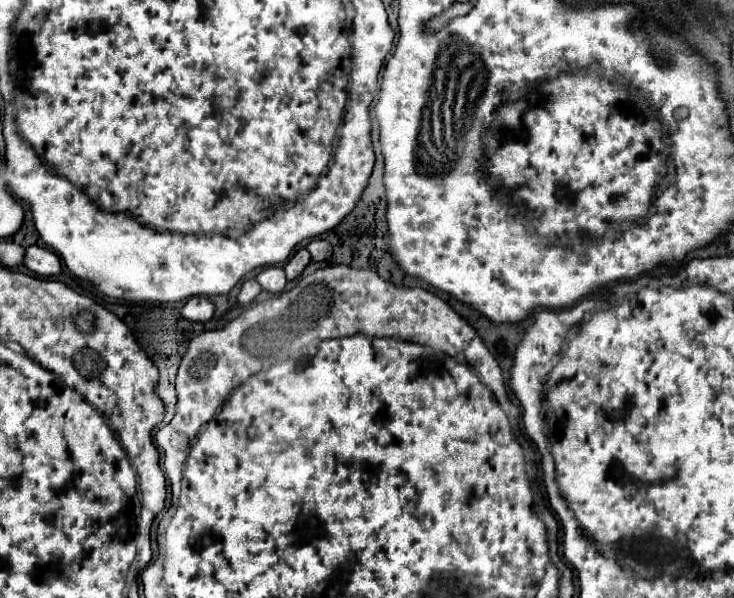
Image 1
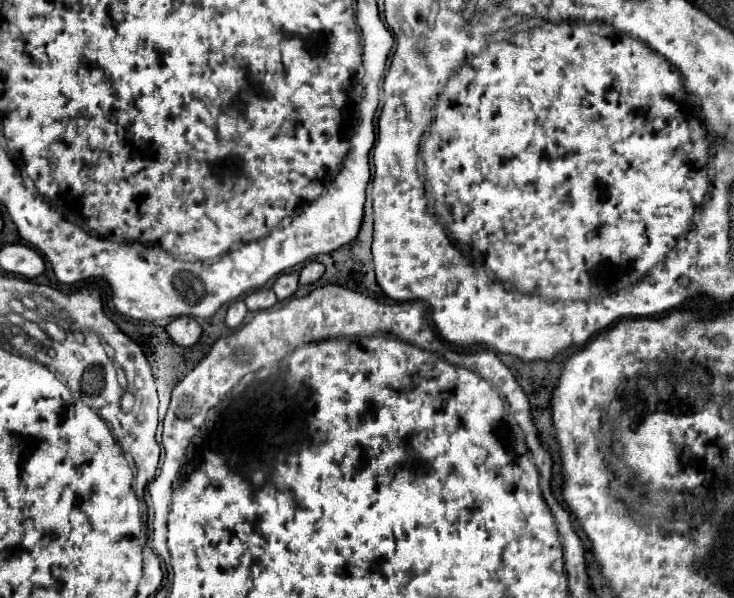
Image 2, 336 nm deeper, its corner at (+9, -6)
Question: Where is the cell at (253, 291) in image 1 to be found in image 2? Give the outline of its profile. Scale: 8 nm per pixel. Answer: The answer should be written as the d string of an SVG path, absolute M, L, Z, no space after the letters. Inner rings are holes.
M244 301L232 303L230 309L228 309L228 313L226 313L226 325L228 325L230 329L236 329L236 327L244 321L246 311L248 311L248 309L246 309L246 303L244 303Z

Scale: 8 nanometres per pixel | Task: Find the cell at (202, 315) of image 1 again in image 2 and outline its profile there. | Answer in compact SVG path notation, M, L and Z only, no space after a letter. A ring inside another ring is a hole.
M178 317L174 319L168 327L166 327L170 339L176 343L176 345L182 345L182 347L190 347L194 345L200 335L202 335L202 327L196 319L192 317Z

